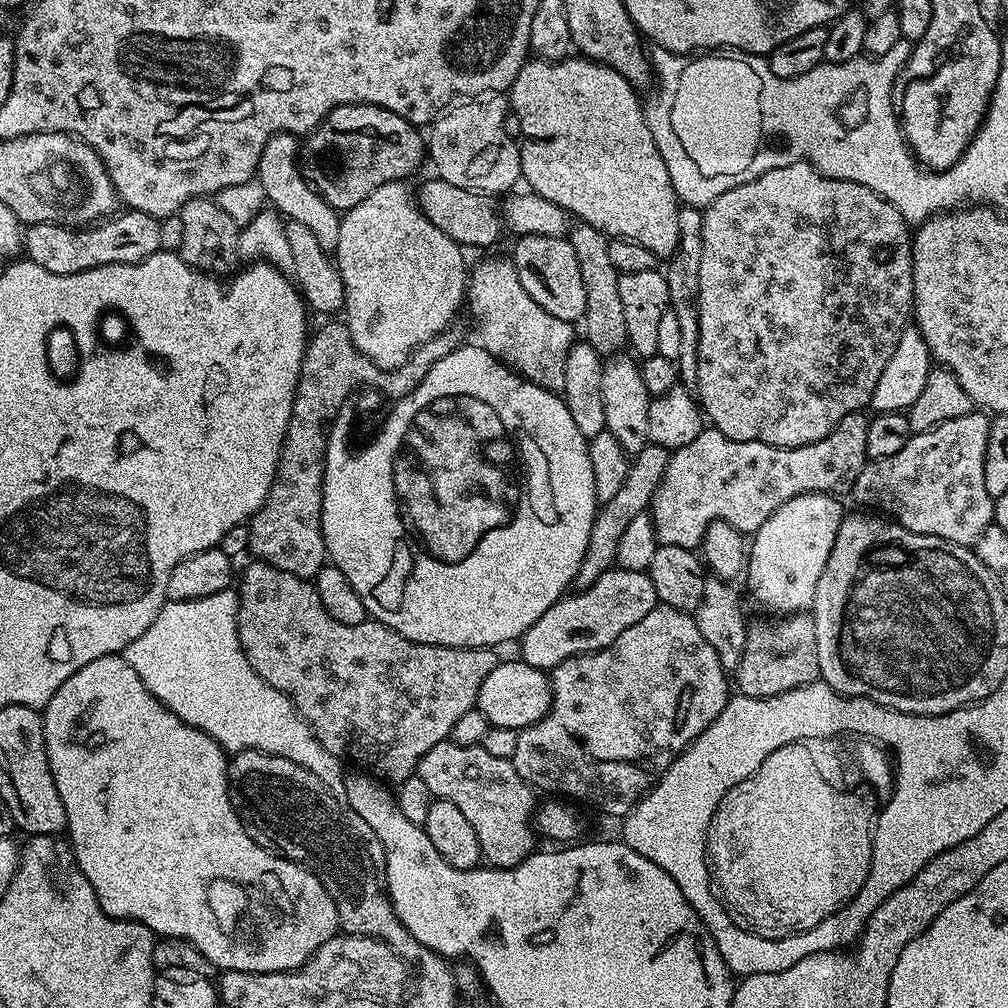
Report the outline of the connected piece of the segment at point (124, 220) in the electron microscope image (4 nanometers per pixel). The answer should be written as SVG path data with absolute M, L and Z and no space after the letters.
M122 212L87 230L63 228L61 224L27 225L23 233L23 251L27 259L59 276L84 272L87 268L97 268L99 264L137 264L161 251L160 220L145 212Z

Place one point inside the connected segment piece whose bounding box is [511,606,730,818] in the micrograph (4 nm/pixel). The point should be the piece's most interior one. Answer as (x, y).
(619, 716)

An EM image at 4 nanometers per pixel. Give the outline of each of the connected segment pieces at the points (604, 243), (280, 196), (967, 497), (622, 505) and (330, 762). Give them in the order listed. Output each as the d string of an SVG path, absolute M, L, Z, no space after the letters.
M581 223L579 227L577 232L575 229L571 233L570 243L578 258L578 270L582 274L582 286L586 286L586 310L582 317L583 339L594 345L596 351L601 354L616 354L621 351L620 347L623 344L629 343L628 327L622 314L622 298L618 295L620 273L610 262L608 240L604 233L586 223Z
M279 132L277 136L269 138L260 159L258 179L267 196L267 203L274 206L281 217L302 222L302 226L308 227L314 233L314 238L318 238L325 252L335 253L341 213L321 198L320 193L310 183L309 177L302 171L302 148L296 144L299 144L297 137L291 132Z
M974 410L965 416L958 418L950 418L946 422L942 422L938 426L934 426L925 432L918 432L912 435L906 442L906 446L902 446L902 450L898 450L898 454L890 454L889 456L878 456L869 459L863 470L858 474L858 478L852 483L850 496L853 496L860 504L865 504L865 509L875 510L877 513L883 514L885 517L891 518L900 524L906 530L910 530L914 534L926 534L927 536L937 536L938 538L946 538L955 544L963 544L965 546L975 545L977 538L988 529L988 525L994 520L994 497L986 490L986 446L988 445L988 426L990 420L983 411Z
M649 442L638 455L631 457L628 473L622 486L618 486L618 492L614 494L614 498L610 498L610 502L599 505L596 517L592 522L584 561L580 563L578 580L581 585L587 586L594 583L602 573L613 567L618 550L618 538L622 534L622 530L626 530L626 526L630 526L630 521L638 518L649 507L656 483L660 481L660 475L664 473L668 465L669 455L669 449Z
M232 590L210 594L210 598L168 600L162 606L158 618L150 622L150 630L146 630L142 638L134 638L134 642L130 642L130 646L124 649L123 658L130 662L130 666L134 666L134 674L138 674L146 690L150 690L174 715L182 718L182 722L214 738L225 753L235 754L253 748L259 752L290 758L290 762L306 766L306 770L310 770L314 778L318 778L332 791L336 801L346 801L346 768L340 757L330 754L330 750L326 750L322 742L318 742L311 726L292 705L292 699L285 692L279 692L274 686L267 684L248 664L238 638L236 619L239 613L240 598Z

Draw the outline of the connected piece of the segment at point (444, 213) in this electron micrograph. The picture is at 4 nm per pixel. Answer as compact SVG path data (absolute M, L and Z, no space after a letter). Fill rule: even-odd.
M433 178L418 188L418 203L421 210L458 245L472 248L488 248L500 236L502 232L502 212L495 204L493 197L488 194L462 190L462 186L453 186L450 182ZM469 244L469 245L468 245Z

